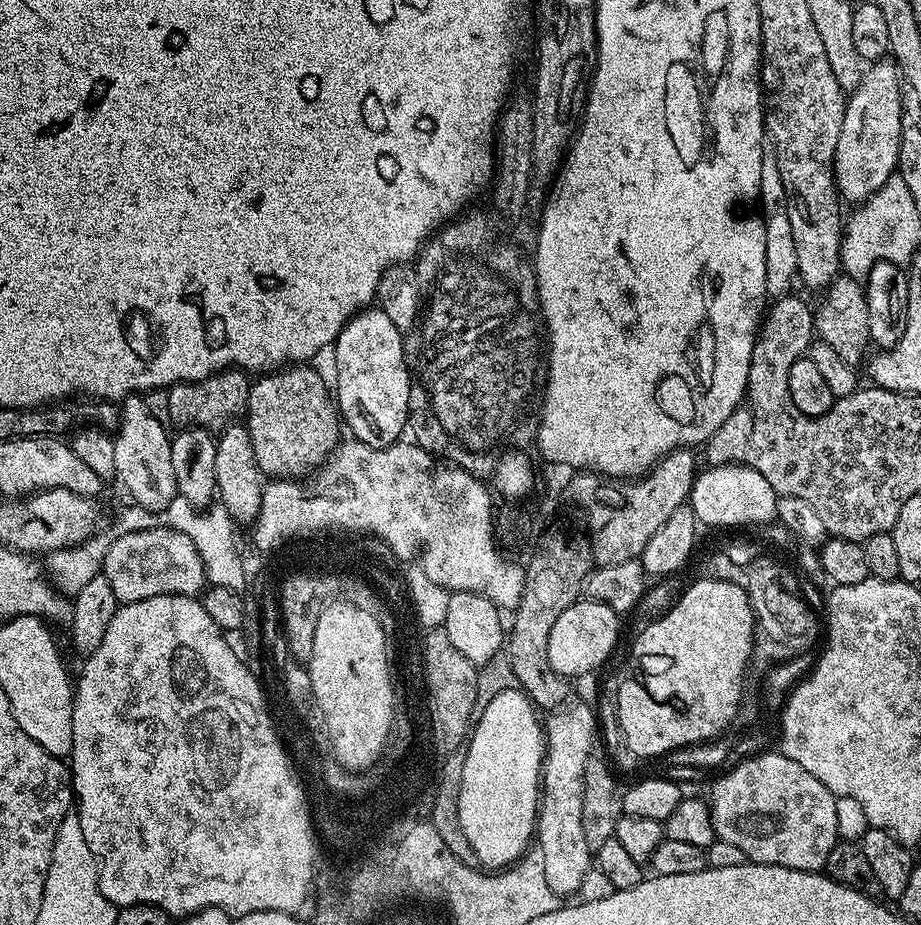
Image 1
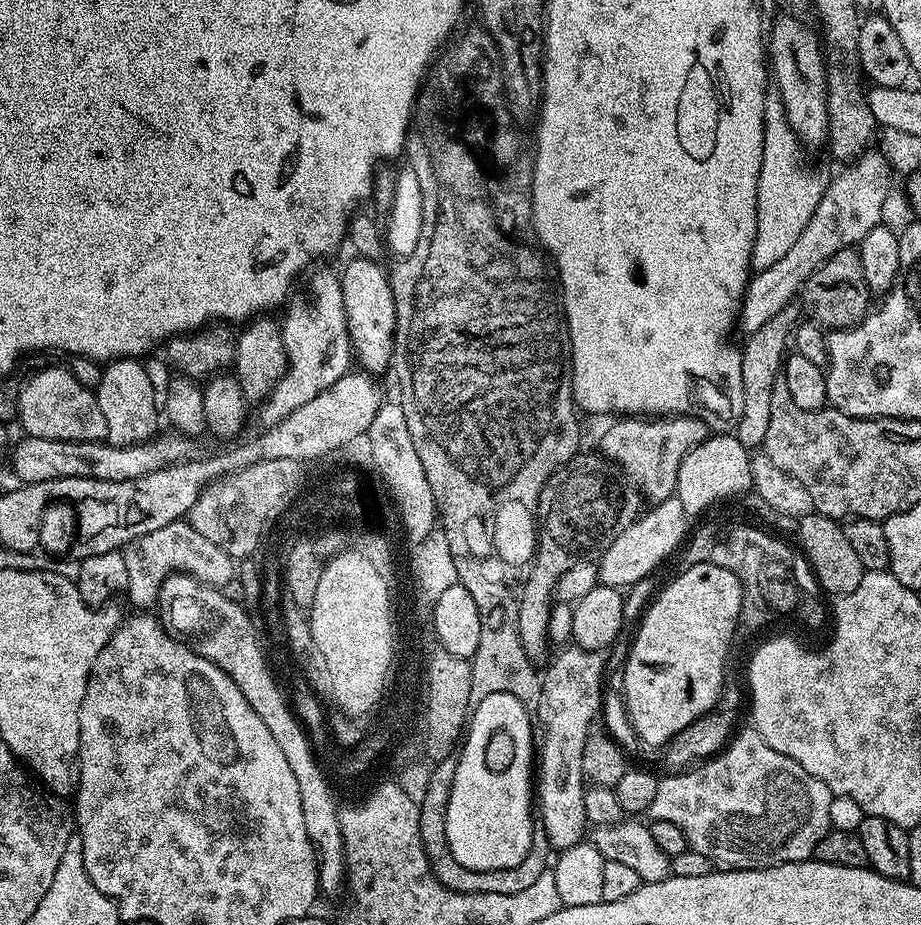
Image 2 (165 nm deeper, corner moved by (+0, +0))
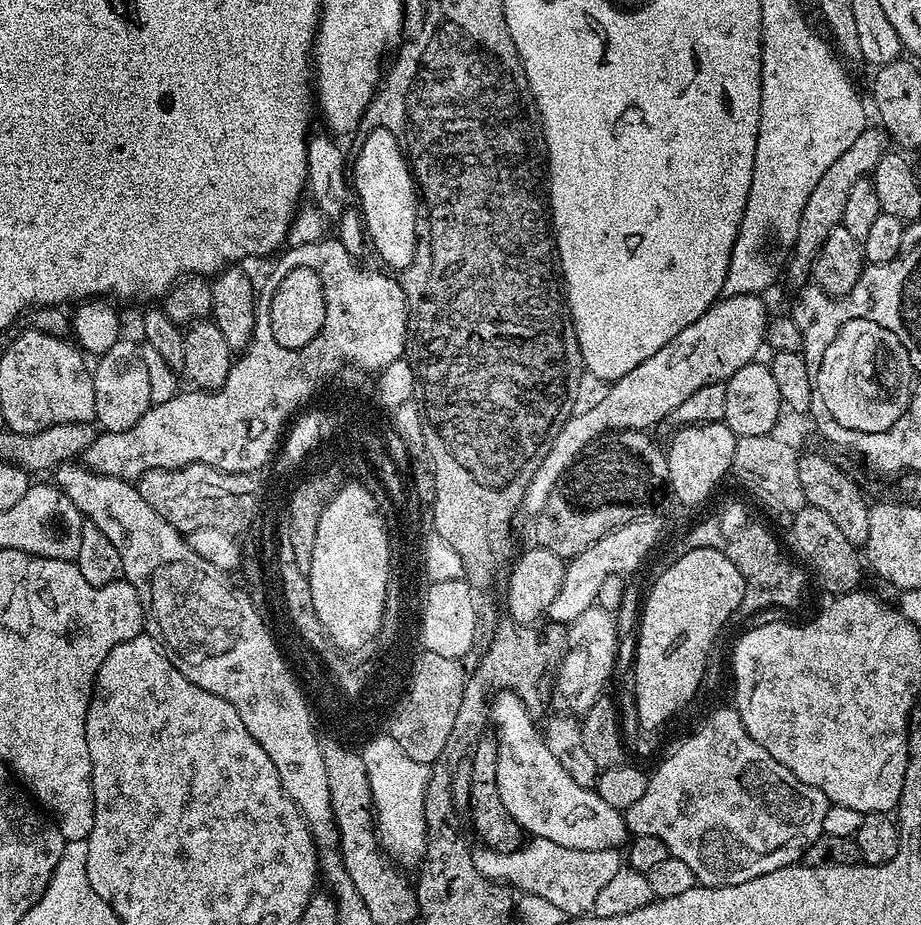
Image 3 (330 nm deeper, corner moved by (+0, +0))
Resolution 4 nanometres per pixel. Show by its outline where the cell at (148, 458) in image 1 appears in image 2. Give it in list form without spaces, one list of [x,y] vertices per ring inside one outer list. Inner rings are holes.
[[[136,358],[113,360],[103,365],[100,381],[94,389],[98,406],[106,416],[107,443],[118,446],[141,444],[157,435],[158,401],[150,378],[146,378],[144,364]]]

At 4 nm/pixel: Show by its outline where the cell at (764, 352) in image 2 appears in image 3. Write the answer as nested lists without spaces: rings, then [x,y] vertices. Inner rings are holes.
[[[869,126],[864,128],[862,134],[854,138],[854,143],[827,168],[826,174],[822,174],[822,179],[814,186],[814,191],[802,210],[802,222],[798,222],[798,238],[790,249],[792,257],[789,258],[788,264],[786,260],[786,280],[788,276],[793,289],[799,290],[809,283],[812,264],[816,261],[816,255],[820,253],[822,242],[830,238],[830,230],[841,227],[842,210],[846,210],[851,187],[856,180],[867,177],[875,170],[889,148],[890,137],[883,127]]]

